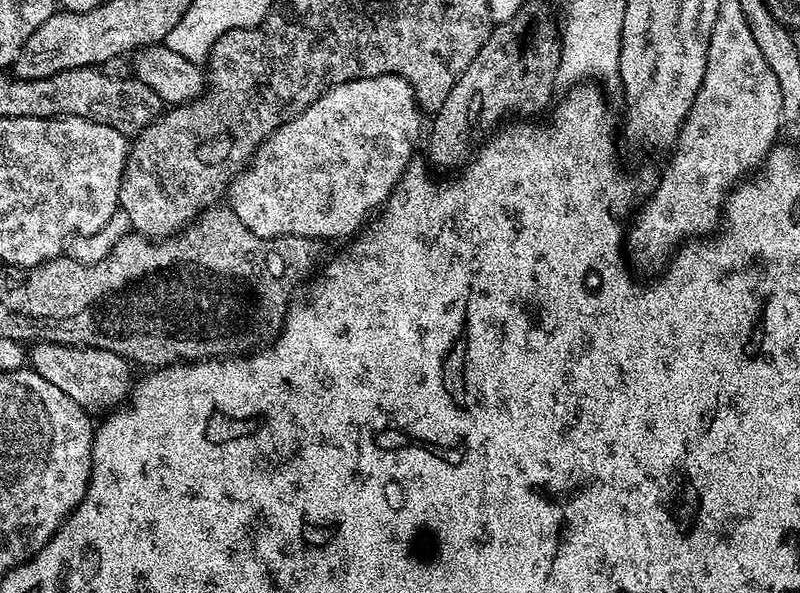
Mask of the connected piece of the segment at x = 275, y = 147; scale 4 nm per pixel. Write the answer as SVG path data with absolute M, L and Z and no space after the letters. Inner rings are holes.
M375 76L374 78L342 82L338 86L334 86L329 92L323 92L313 104L306 106L306 110L302 110L302 114L290 118L290 122L286 122L278 130L274 130L274 134L270 134L262 141L252 159L248 161L247 168L237 175L228 187L226 194L233 215L238 217L239 221L246 226L246 230L267 240L277 240L280 236L301 236L302 238L327 242L327 240L340 239L343 241L345 238L355 236L361 228L367 225L370 217L379 213L380 209L383 208L388 196L395 190L396 184L402 178L402 174L408 165L413 163L415 156L412 155L416 152L416 143L419 140L421 143L422 140L420 116L422 117L422 109L419 102L416 101L414 90L400 76Z

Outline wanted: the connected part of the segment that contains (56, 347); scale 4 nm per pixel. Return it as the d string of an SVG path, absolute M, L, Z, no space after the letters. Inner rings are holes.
M36 342L30 348L30 367L32 371L37 372L46 382L58 386L64 394L69 396L78 406L89 414L107 414L123 405L129 399L130 389L134 383L134 375L128 367L129 361L125 357L114 354L105 348L90 348L87 346L77 346L72 342L60 342L64 344L44 344L45 342Z

